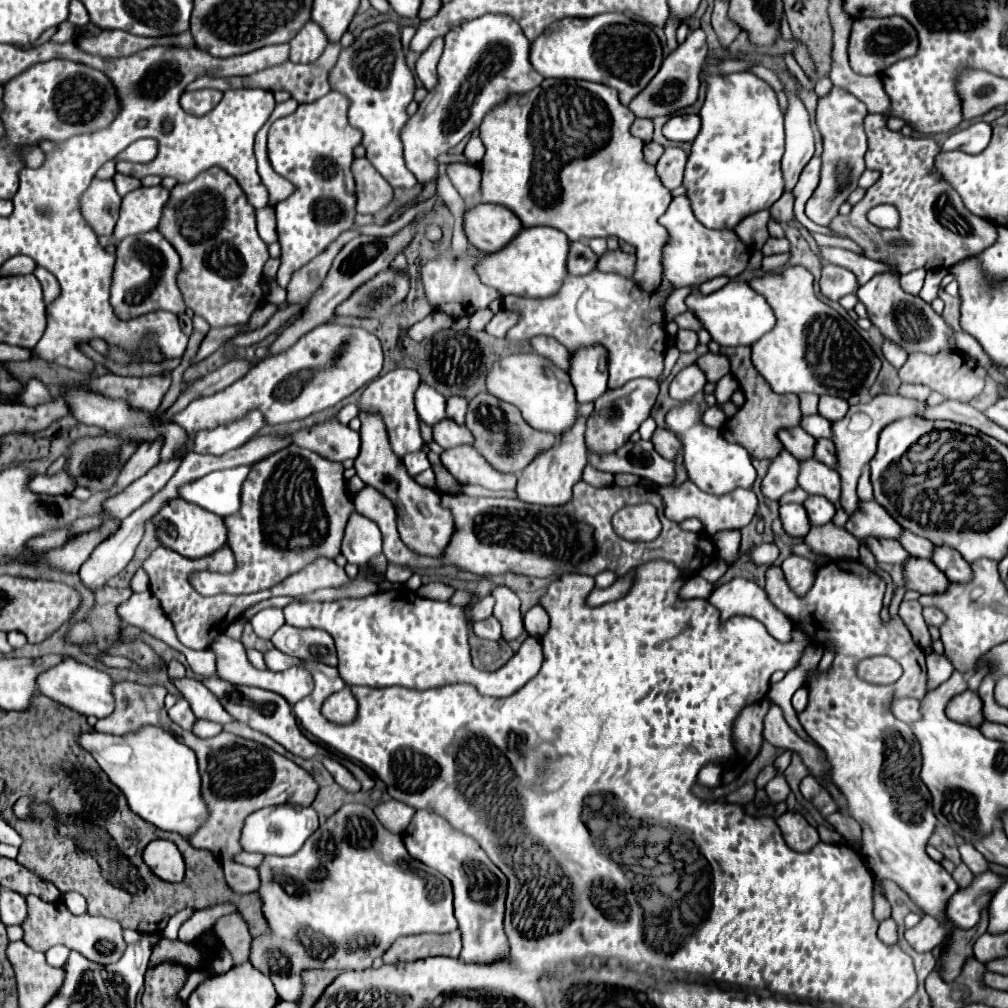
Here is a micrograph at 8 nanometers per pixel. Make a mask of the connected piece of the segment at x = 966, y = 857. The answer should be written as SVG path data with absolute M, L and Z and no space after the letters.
M960 844L960 854L962 854L962 862L974 872L974 874L982 874L984 870L988 870L988 860L972 846L972 844Z

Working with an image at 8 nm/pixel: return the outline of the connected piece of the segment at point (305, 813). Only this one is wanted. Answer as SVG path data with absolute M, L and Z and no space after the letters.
M282 804L282 806L266 806L252 812L242 826L240 846L246 852L260 854L276 854L276 856L292 856L296 854L306 838L314 834L318 828L318 814L314 808L306 808L300 804Z

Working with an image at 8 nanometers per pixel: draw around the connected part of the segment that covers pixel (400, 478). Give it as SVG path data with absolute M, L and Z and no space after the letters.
M358 414L362 428L360 428L360 438L362 438L362 448L358 458L354 460L356 474L360 480L368 486L374 486L380 490L384 496L388 496L398 512L398 532L400 540L416 554L426 554L426 556L440 556L450 542L454 534L454 520L450 510L444 510L440 502L440 494L432 488L420 486L414 482L414 478L404 470L404 464L396 454L392 454L392 448L388 446L388 432L384 430L384 422L376 418L376 414Z

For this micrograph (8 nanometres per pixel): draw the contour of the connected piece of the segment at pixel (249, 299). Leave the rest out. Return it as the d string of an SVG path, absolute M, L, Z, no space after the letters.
M212 166L202 174L198 174L198 178L186 184L176 184L170 190L168 206L164 208L164 216L160 218L158 230L180 254L180 274L176 276L176 282L180 286L186 306L192 308L194 314L206 318L212 328L246 324L252 312L264 300L260 280L262 280L262 268L270 258L270 254L268 246L256 232L254 208L248 204L238 182L230 174L226 174L220 166Z

